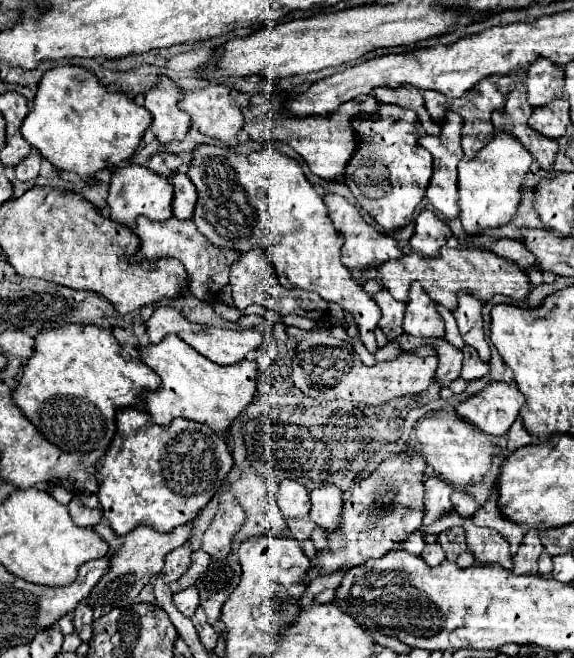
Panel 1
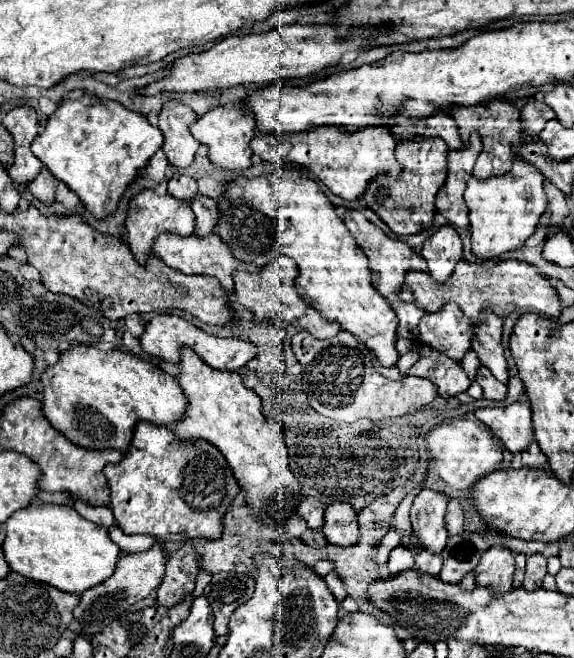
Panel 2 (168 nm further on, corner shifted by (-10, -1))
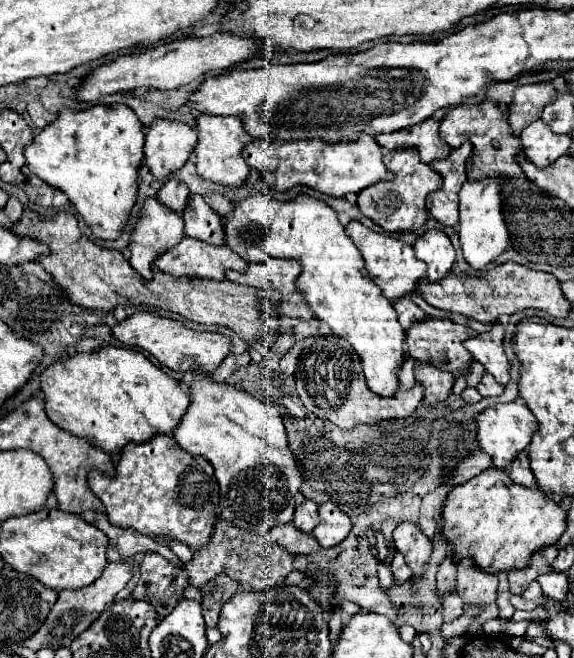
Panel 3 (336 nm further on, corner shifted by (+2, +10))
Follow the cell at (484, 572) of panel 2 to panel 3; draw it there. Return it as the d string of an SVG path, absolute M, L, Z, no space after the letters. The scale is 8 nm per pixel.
M472 560L458 562L456 590L466 604L486 604L486 608L476 616L476 620L468 628L468 634L476 634L482 630L482 624L486 620L498 616L498 606L496 606L498 578L496 578L496 574L480 572L476 568L476 564L470 564L470 562Z

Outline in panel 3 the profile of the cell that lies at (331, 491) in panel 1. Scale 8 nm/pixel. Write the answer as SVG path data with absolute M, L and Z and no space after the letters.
M334 502L320 504L318 512L320 512L320 524L314 528L312 534L316 536L320 546L330 548L330 546L340 544L352 530L352 522L348 514L342 512L340 506Z

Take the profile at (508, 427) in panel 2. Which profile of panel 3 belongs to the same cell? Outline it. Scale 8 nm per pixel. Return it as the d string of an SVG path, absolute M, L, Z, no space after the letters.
M522 402L494 404L476 416L476 424L478 424L480 448L492 458L492 466L502 468L502 470L508 468L512 458L530 444L532 432L536 430L536 418Z

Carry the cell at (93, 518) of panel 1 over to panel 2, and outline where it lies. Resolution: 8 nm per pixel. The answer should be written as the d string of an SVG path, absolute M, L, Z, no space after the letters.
M116 525L110 527L110 537L122 551L132 551L132 553L148 551L156 543L156 539L150 535L124 535Z

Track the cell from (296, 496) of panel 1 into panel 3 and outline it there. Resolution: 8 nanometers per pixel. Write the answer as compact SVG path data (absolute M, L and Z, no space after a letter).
M304 500L300 506L296 506L296 514L294 514L292 522L302 532L310 534L314 530L314 526L320 522L318 520L318 504L314 500Z

